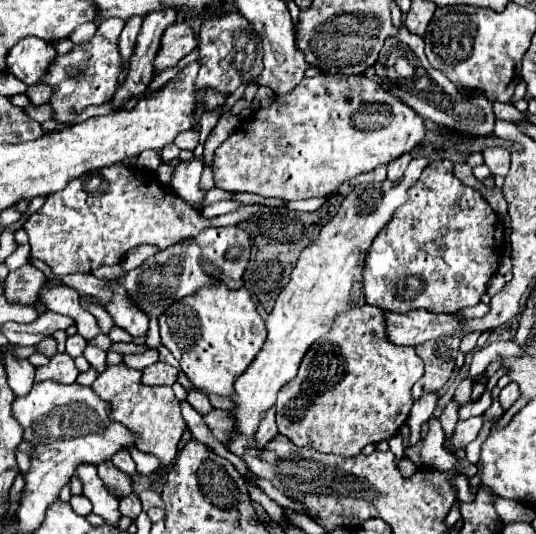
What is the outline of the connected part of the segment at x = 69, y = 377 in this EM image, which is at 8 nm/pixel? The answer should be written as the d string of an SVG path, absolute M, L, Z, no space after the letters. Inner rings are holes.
M55 354L55 356L51 356L51 362L47 366L37 367L35 382L57 380L61 384L73 384L77 374L79 374L79 370L69 354Z

